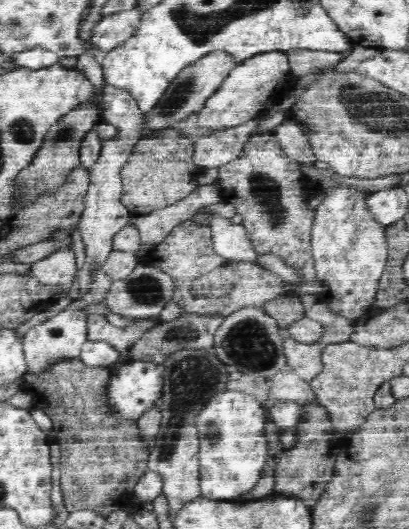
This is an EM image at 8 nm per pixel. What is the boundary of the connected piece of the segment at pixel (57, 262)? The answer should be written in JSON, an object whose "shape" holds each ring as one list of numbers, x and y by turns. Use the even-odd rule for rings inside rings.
{"shape":[[72,249,57,251,31,264,30,273,42,287,50,287,57,293,57,297,69,297,71,289,75,285,77,272,77,259]]}

